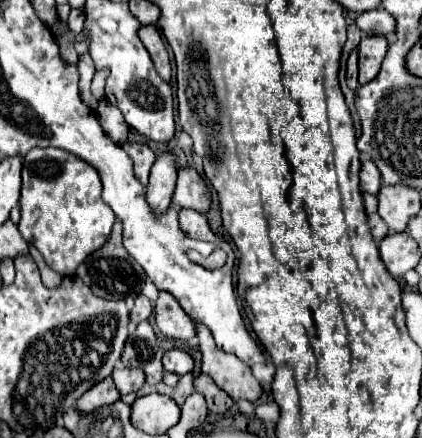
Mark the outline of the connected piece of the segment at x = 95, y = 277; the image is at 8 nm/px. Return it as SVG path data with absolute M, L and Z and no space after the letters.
M115 221L113 231L109 241L97 249L95 253L91 253L77 269L77 275L85 281L85 285L89 285L89 289L97 295L97 297L105 297L105 299L125 299L129 305L133 303L133 299L141 293L141 287L145 283L145 271L141 269L141 265L129 257L127 249L121 243L121 221Z

